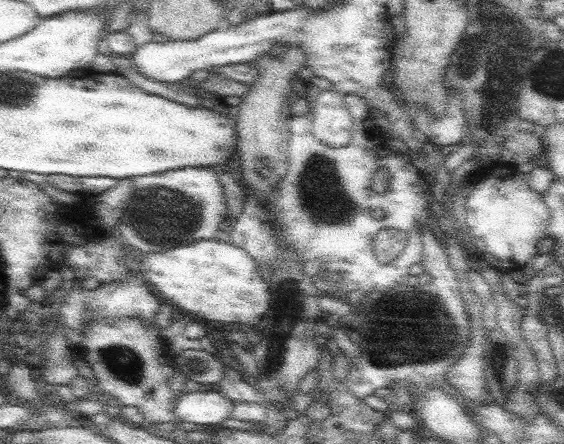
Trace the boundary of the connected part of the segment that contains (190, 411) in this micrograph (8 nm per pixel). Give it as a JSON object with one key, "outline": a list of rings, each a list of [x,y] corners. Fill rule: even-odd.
{"outline":[[[195,391],[178,397],[174,413],[177,421],[193,422],[200,427],[220,424],[230,418],[234,402],[217,391]]]}

